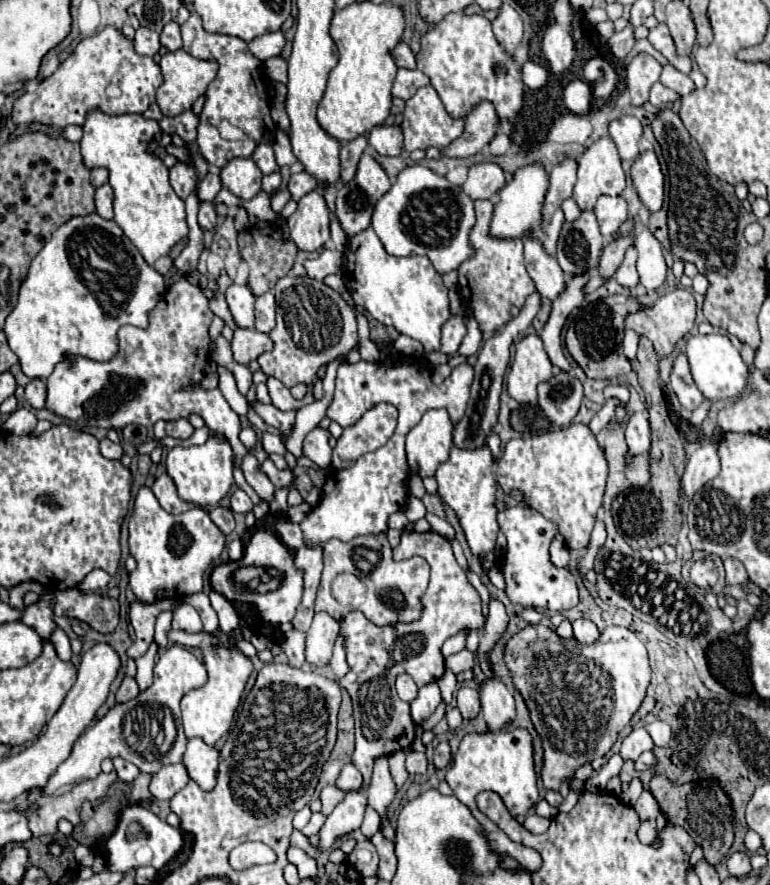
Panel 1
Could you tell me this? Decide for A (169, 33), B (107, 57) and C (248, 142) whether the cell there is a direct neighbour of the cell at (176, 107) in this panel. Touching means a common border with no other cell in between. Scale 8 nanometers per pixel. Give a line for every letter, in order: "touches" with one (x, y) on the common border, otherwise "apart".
A: touches (174, 50)
B: touches (161, 83)
C: touches (204, 58)

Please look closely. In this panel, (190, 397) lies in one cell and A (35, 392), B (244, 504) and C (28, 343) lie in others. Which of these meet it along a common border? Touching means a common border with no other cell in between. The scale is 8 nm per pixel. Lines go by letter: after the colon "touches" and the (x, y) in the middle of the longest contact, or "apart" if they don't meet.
A: touches (46, 394)
B: touches (247, 495)
C: touches (116, 337)

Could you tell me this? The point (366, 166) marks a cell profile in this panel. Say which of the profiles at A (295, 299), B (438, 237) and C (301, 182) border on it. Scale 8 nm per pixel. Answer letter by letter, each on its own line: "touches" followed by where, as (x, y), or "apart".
A: apart
B: touches (376, 204)
C: apart

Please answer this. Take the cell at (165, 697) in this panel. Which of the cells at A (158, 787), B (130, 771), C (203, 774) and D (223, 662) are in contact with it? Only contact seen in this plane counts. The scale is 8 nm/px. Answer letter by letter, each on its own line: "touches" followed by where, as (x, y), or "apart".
A: touches (167, 766)
B: touches (128, 761)
C: touches (184, 750)
D: touches (186, 693)

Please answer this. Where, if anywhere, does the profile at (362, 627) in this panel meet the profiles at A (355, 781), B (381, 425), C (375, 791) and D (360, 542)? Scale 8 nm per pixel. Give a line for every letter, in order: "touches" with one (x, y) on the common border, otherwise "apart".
A: touches (360, 773)
B: apart
C: touches (372, 770)
D: touches (421, 595)

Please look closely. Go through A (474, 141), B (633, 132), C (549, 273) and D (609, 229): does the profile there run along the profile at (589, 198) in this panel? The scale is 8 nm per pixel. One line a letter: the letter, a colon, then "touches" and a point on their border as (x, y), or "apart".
A: apart
B: touches (616, 148)
C: apart
D: touches (603, 195)

